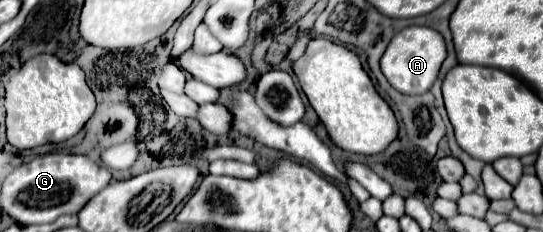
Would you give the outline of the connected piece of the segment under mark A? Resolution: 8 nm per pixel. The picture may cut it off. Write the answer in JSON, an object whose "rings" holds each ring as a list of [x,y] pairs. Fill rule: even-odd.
{"rings":[[[406,27],[394,35],[386,53],[380,59],[380,65],[382,73],[396,91],[404,95],[422,95],[436,81],[444,59],[446,59],[446,45],[438,31],[430,27]]]}

